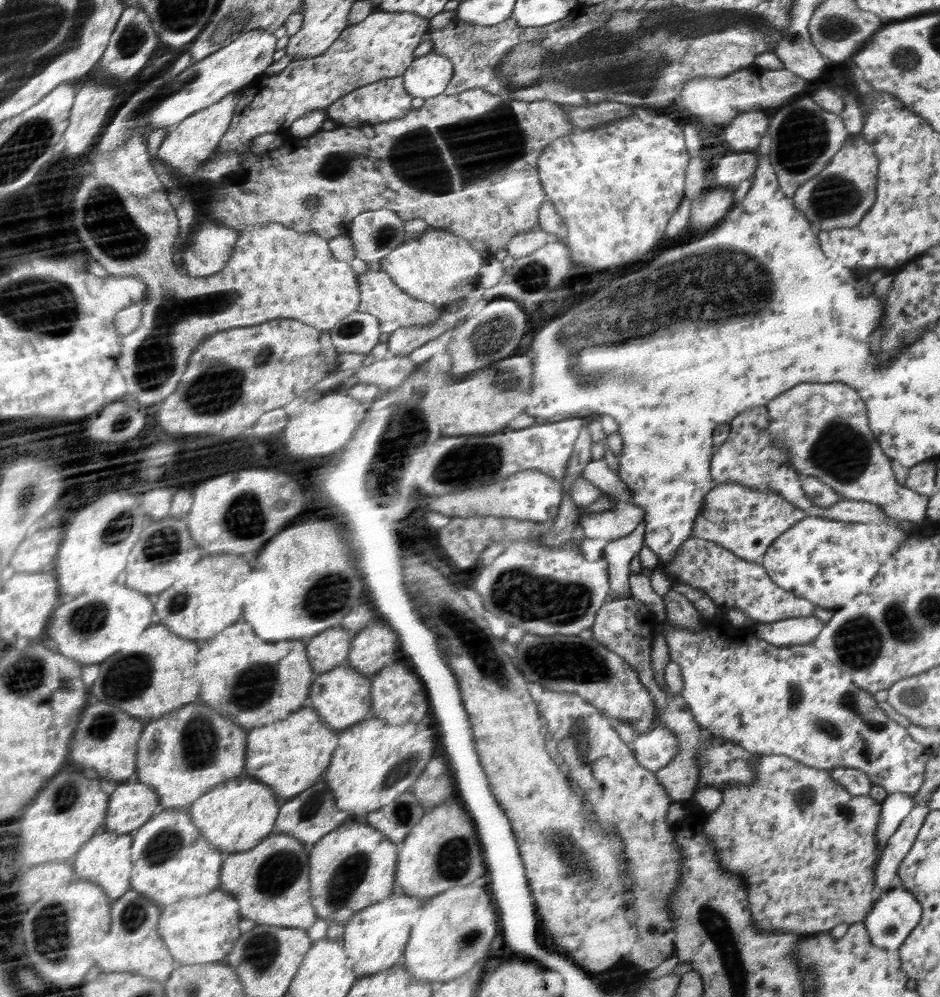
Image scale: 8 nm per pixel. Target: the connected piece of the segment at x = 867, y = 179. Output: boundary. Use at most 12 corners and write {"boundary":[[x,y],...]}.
{"boundary":[[857,133],[792,196],[816,232],[855,227],[878,157]]}

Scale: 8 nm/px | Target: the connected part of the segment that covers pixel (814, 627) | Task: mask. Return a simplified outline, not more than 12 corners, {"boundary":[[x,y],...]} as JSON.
{"boundary":[[814,614],[760,626],[776,646],[811,643],[825,626]]}

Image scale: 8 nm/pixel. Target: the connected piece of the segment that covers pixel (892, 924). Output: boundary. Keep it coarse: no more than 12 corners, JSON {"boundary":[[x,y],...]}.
{"boundary":[[899,885],[879,890],[863,920],[890,954],[910,938],[922,905]]}

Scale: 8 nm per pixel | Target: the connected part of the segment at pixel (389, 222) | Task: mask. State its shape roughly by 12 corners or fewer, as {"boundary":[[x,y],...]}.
{"boundary":[[392,209],[355,216],[347,235],[356,258],[374,266],[406,242]]}

